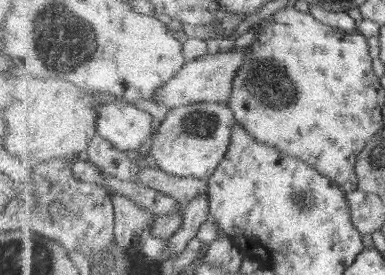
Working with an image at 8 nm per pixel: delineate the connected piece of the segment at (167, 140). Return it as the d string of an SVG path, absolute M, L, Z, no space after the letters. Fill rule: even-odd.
M202 101L169 110L154 134L149 163L176 176L209 179L226 157L236 121L230 103Z

